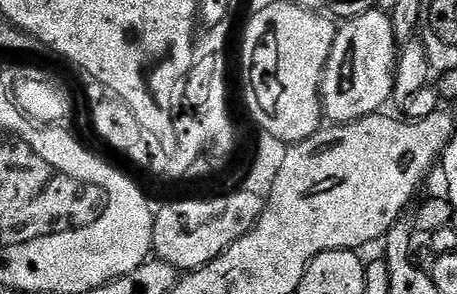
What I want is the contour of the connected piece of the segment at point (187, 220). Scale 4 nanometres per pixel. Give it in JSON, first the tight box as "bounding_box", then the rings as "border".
{"bounding_box":[152,189,265,272],"border":[[[255,189],[252,190],[236,190],[209,202],[200,198],[184,198],[181,202],[166,203],[161,210],[159,207],[155,211],[152,237],[155,257],[166,260],[178,272],[191,272],[226,253],[230,244],[242,240],[242,236],[249,234],[264,215],[265,199]]]}

